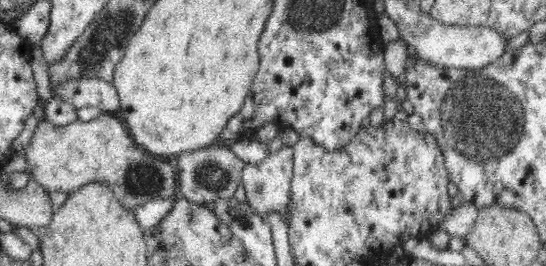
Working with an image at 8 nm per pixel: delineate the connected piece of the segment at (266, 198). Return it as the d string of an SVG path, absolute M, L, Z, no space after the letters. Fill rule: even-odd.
M284 145L278 152L270 153L260 164L246 164L241 178L248 205L266 220L268 213L284 213L287 222L290 181L293 177L293 148Z

